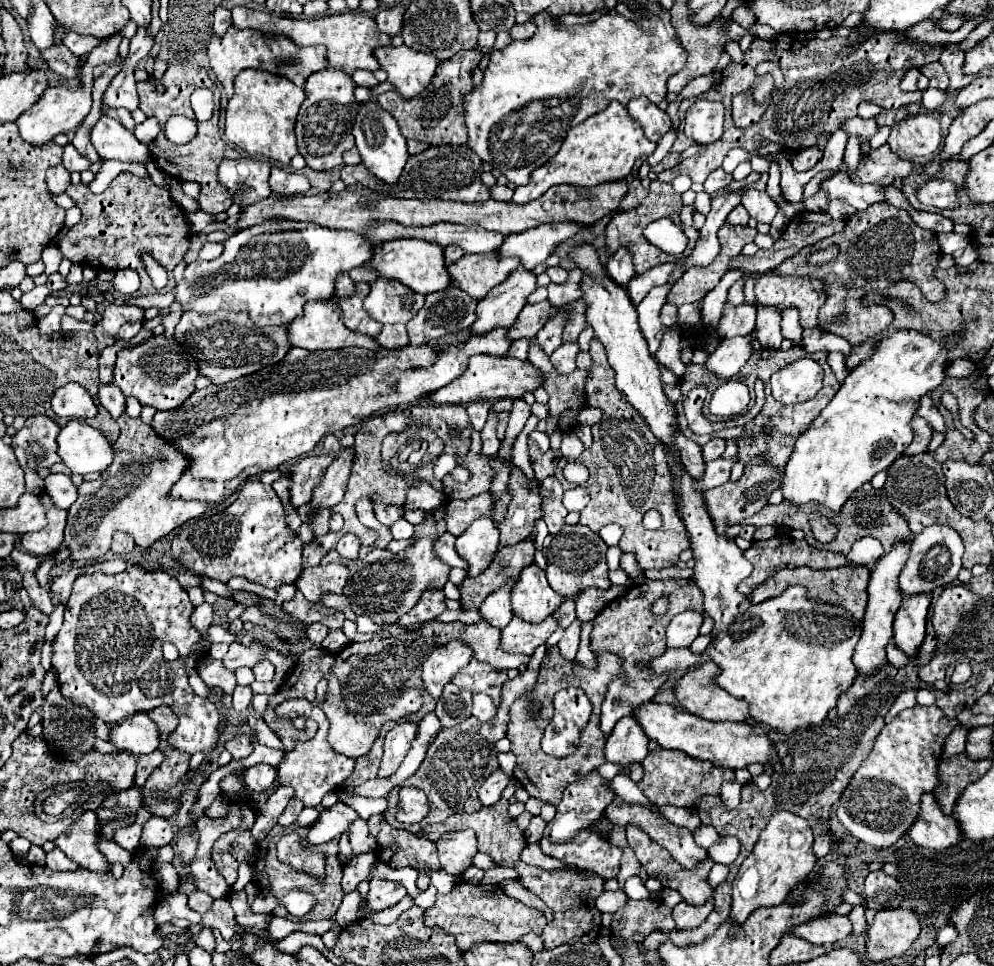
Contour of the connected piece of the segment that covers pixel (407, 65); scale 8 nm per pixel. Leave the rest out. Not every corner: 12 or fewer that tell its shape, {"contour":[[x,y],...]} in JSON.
{"contour":[[378,47],[388,83],[412,99],[438,61],[408,47]]}

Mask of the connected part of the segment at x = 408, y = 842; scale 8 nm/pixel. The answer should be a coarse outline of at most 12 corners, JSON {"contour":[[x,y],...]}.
{"contour":[[382,815],[368,819],[370,833],[392,869],[440,869],[436,845]]}

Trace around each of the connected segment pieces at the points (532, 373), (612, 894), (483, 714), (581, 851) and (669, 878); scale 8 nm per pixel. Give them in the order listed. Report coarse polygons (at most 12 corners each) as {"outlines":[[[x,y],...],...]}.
{"outlines":[[[474,355],[450,385],[422,397],[466,405],[520,399],[540,385],[528,361]],[[603,891],[596,899],[602,913],[613,914],[628,900],[621,891]],[[488,695],[472,697],[472,715],[478,721],[490,721],[496,705]],[[590,829],[540,849],[578,869],[614,879],[622,851]],[[628,825],[628,845],[648,875],[680,891],[686,903],[704,905],[714,895],[706,859],[688,871]]]}

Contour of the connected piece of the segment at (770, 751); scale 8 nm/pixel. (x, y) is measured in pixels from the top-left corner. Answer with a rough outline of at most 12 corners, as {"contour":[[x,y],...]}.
{"contour":[[668,703],[632,715],[664,749],[722,769],[774,765],[756,723],[706,721]]}

